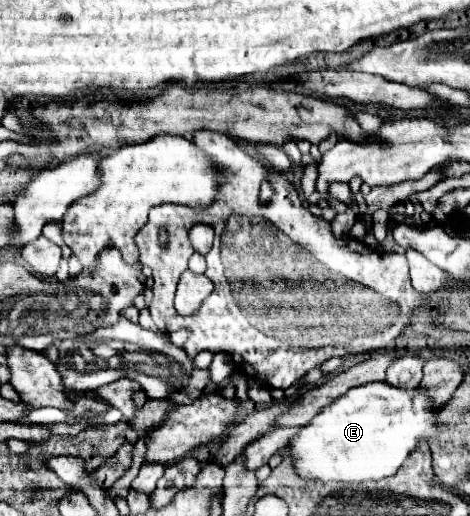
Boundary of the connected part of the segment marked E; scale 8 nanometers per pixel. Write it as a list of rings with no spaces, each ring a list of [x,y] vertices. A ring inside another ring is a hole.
[[[366,383],[360,387],[350,389],[326,409],[322,409],[306,427],[302,427],[288,443],[288,457],[298,477],[306,481],[320,481],[320,483],[362,483],[362,481],[376,481],[394,475],[402,461],[412,453],[416,445],[416,437],[432,437],[438,433],[436,423],[438,413],[432,409],[432,401],[422,393],[422,389],[398,389],[392,385],[382,383]]]

